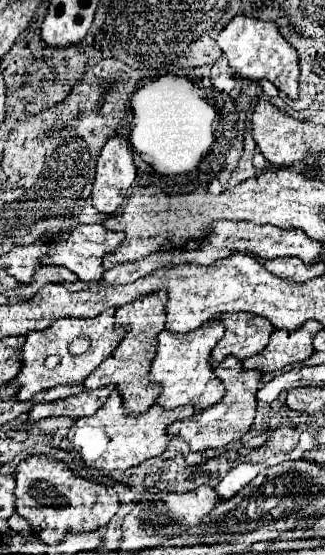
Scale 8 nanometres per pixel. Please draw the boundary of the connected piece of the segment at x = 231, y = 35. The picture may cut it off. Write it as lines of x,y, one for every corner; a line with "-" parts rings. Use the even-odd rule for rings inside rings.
235,16
223,32
217,36
217,44
229,60
229,66
237,76
247,80
269,80
289,98
297,98
297,78
299,78
299,58
295,48
279,34
273,22
255,20
249,16

